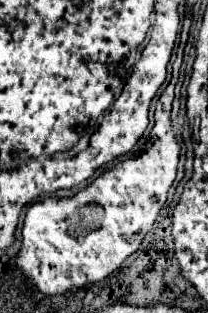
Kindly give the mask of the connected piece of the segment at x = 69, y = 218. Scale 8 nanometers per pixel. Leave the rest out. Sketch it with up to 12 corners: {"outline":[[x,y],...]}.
{"outline":[[192,21],[144,152],[28,208],[16,264],[40,292],[104,280],[176,178],[170,113]]}

